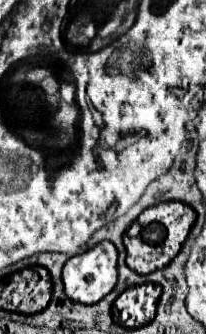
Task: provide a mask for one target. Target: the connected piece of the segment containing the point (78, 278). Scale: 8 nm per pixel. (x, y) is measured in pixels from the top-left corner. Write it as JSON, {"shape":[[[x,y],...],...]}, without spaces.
{"shape":[[[101,241],[87,253],[71,257],[63,267],[63,283],[65,283],[65,295],[69,299],[83,303],[83,305],[99,303],[117,285],[117,249],[115,245],[111,241]]]}

